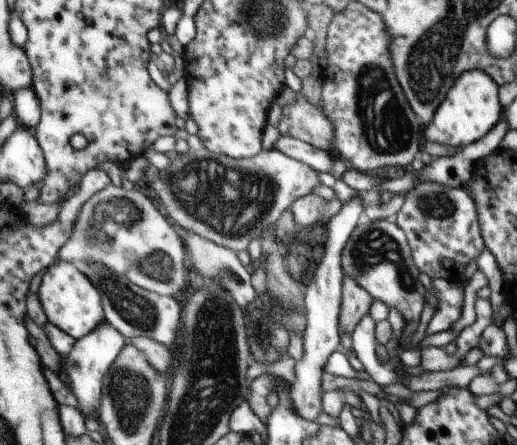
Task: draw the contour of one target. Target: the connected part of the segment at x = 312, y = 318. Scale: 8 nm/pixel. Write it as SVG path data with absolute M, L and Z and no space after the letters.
M353 197L351 201L342 204L342 208L331 219L325 221L327 226L327 239L323 245L323 257L319 259L317 267L311 275L311 280L306 284L305 292L305 333L303 333L303 359L296 361L291 384L289 399L297 415L303 419L315 420L322 409L321 375L327 358L331 353L339 349L339 314L342 302L342 281L344 271L341 256L343 248L355 228L358 226L359 215L364 210L365 204L359 197Z

